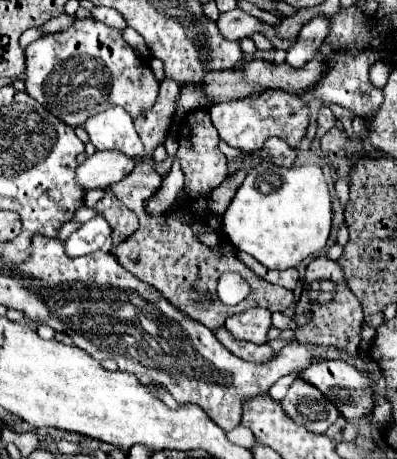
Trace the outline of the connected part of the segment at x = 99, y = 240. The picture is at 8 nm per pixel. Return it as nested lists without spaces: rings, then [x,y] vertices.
[[[95,216],[85,222],[69,240],[65,240],[65,250],[69,256],[85,256],[95,250],[111,252],[111,228],[107,220]]]

